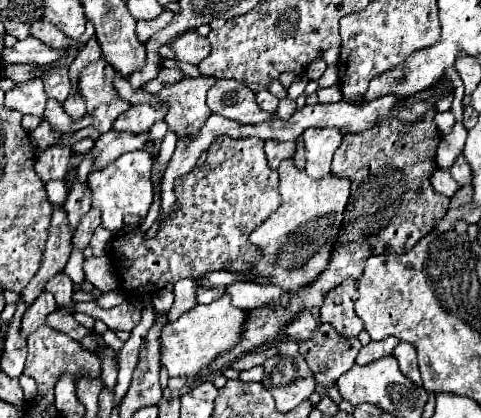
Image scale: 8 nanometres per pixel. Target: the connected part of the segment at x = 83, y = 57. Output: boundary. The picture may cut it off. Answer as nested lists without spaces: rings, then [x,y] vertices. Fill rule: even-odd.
[[[92,36],[84,46],[82,50],[78,52],[76,60],[70,64],[70,80],[72,80],[72,86],[76,86],[76,80],[78,80],[78,74],[92,62],[96,62],[96,58],[102,56],[102,50],[100,50],[100,44],[96,40],[96,36]]]

